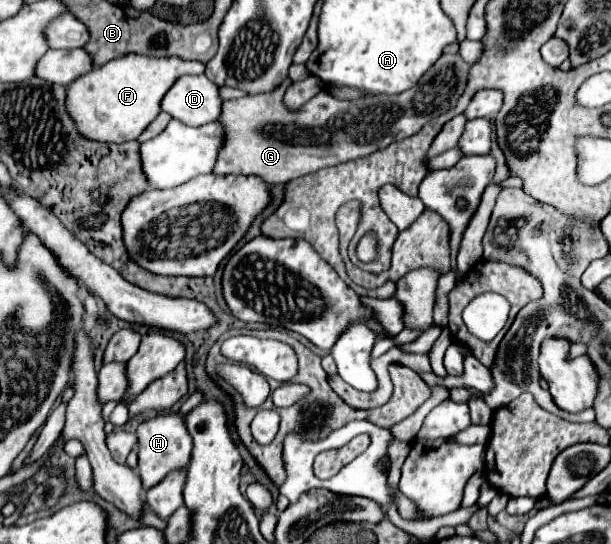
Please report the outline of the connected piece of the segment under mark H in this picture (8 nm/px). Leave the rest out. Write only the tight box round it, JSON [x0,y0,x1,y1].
[136,411,192,491]

